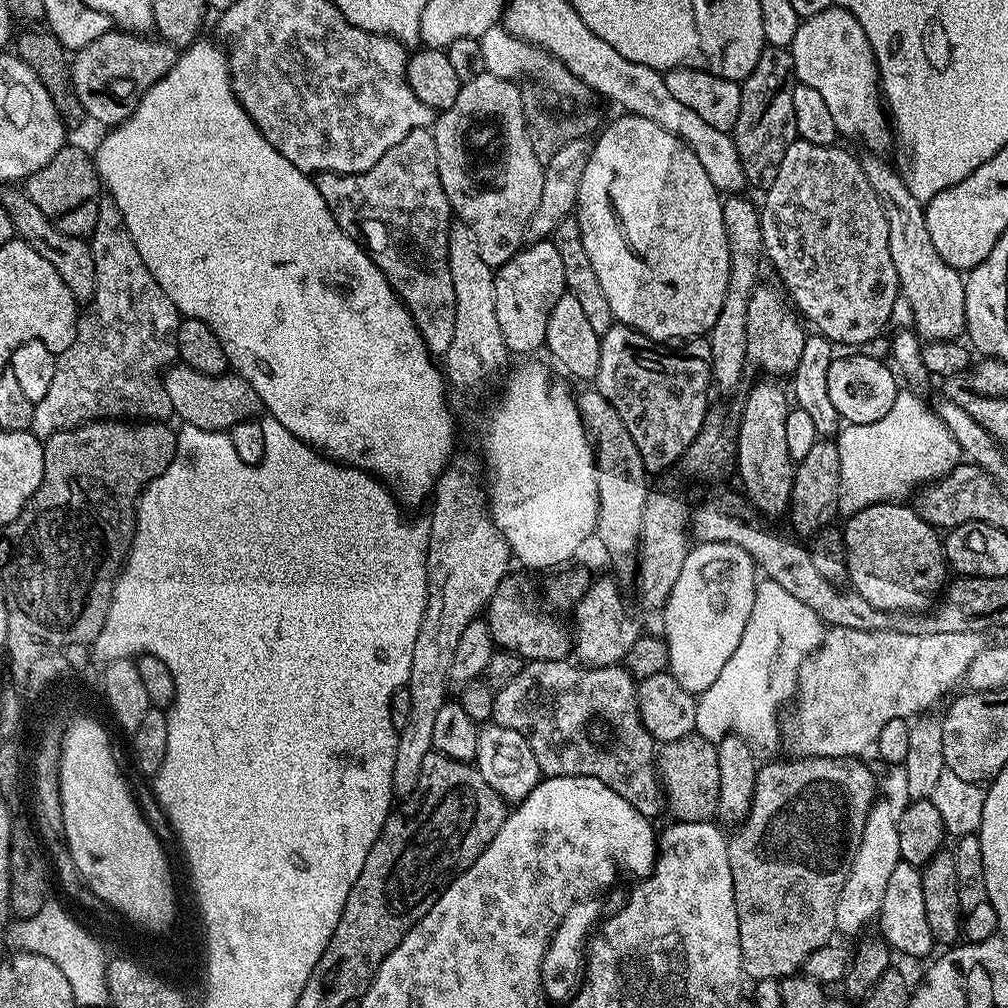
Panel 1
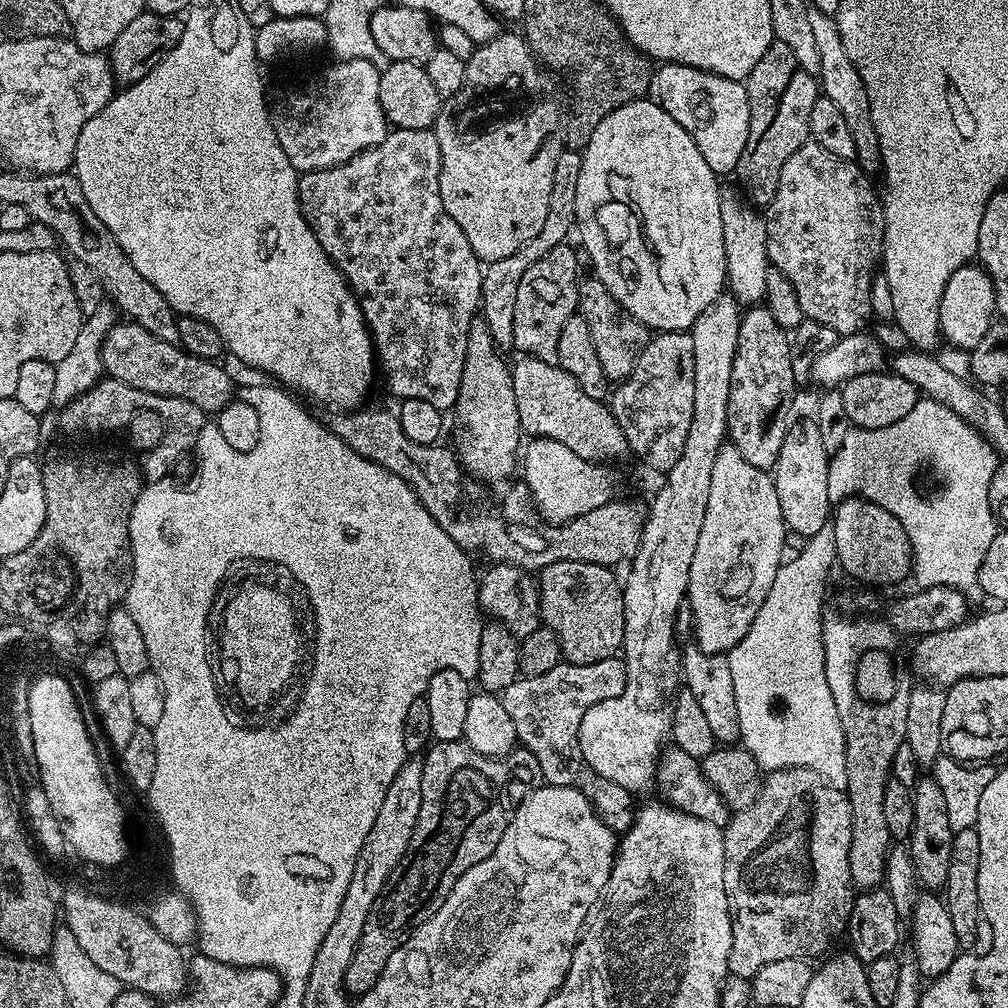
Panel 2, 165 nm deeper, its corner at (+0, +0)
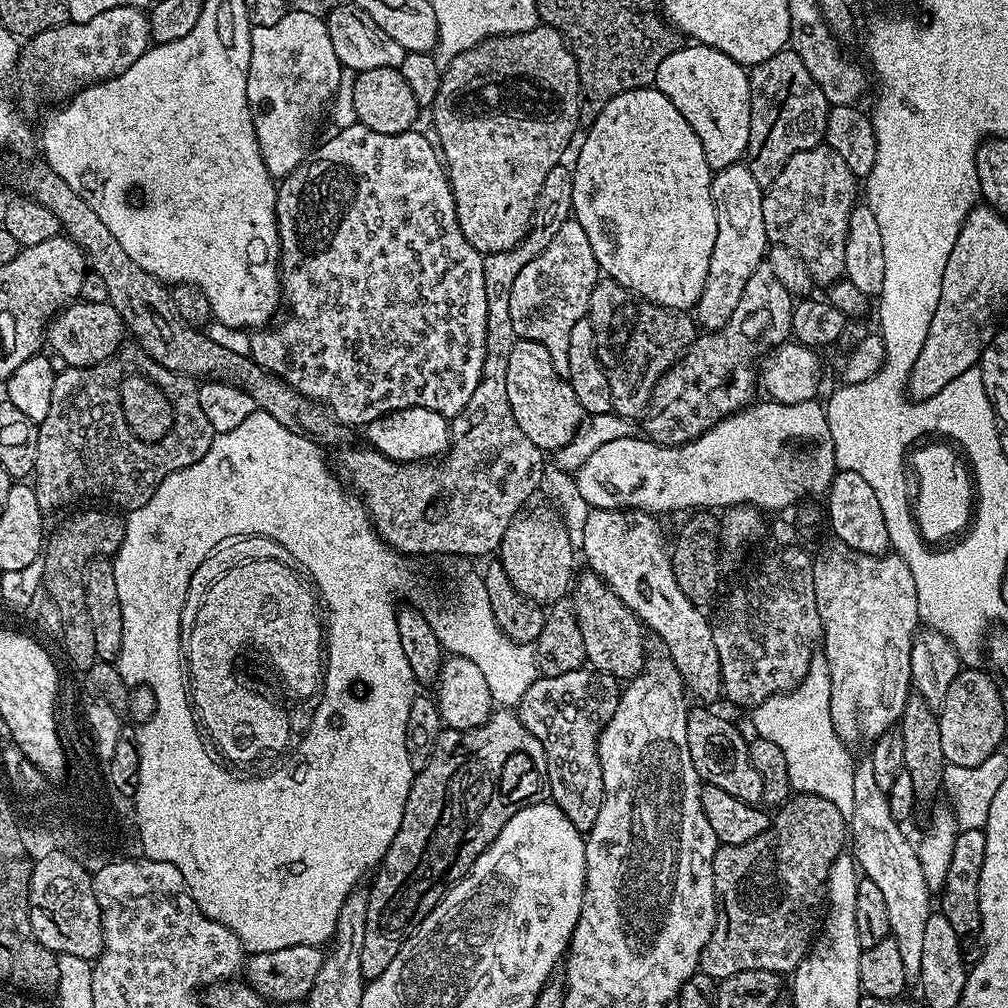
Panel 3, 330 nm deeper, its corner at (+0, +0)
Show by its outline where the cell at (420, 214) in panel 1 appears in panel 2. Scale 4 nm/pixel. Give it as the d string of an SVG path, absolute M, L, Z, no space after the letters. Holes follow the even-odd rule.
M397 128L389 131L381 139L379 144L367 148L350 158L345 164L339 164L333 168L323 168L313 172L305 172L299 177L298 198L300 199L300 212L306 218L310 230L318 238L322 250L336 264L337 270L347 280L349 288L360 303L360 309L364 315L364 321L368 324L368 331L372 334L372 343L378 357L379 367L384 372L384 380L388 383L390 391L400 400L410 398L422 398L442 410L455 409L458 390L462 382L462 366L466 362L466 338L470 326L477 319L480 303L480 277L482 275L482 262L474 254L470 242L466 242L466 234L446 214L446 206L442 206L442 194L440 193L440 151L438 150L438 138L435 131L423 128L422 130L410 130L409 128Z

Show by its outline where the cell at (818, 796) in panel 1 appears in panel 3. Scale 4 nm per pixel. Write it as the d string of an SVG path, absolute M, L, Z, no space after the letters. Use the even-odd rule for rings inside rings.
M805 792L785 800L775 809L775 812L771 817L768 829L762 834L758 834L758 838L741 844L720 844L714 854L712 865L714 866L714 882L716 883L716 925L710 934L710 940L706 942L706 946L702 950L699 971L710 974L710 978L714 978L717 982L730 978L730 974L742 974L742 970L770 970L781 974L791 974L796 971L802 958L812 947L814 937L817 935L818 921L821 919L822 909L826 904L830 866L834 866L834 858L838 858L846 848L846 818L838 811L838 806L834 806L834 802L826 802L826 798Z

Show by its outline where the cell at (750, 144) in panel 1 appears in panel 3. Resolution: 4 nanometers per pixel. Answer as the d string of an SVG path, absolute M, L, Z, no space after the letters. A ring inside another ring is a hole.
M791 50L774 54L766 62L755 65L748 77L750 86L750 138L746 163L754 182L767 190L782 174L782 166L802 150L819 148L824 144L824 131L829 103L822 86L810 78L802 58Z

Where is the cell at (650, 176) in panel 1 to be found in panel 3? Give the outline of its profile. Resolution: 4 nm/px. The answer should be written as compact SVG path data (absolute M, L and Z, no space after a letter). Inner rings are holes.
M655 86L618 94L585 132L572 168L572 211L590 238L590 250L594 250L601 273L660 308L691 309L706 286L706 270L710 270L710 254L714 254L714 238L718 238L712 197L714 170L706 162L698 134Z

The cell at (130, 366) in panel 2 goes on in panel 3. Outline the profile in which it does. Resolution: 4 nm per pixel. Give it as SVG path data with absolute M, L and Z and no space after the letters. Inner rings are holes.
M73 302L60 309L46 332L46 340L70 368L89 368L111 361L126 337L124 320L110 303Z

